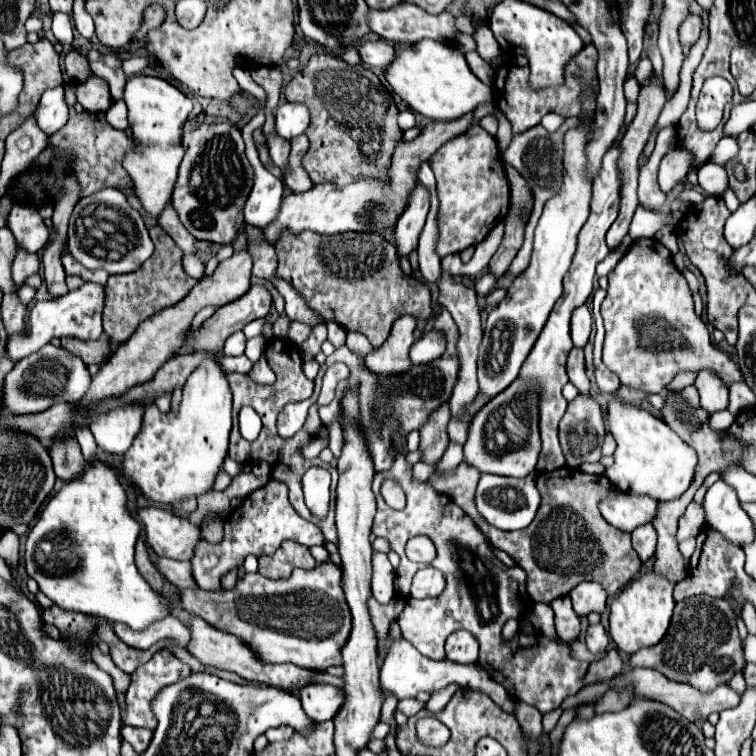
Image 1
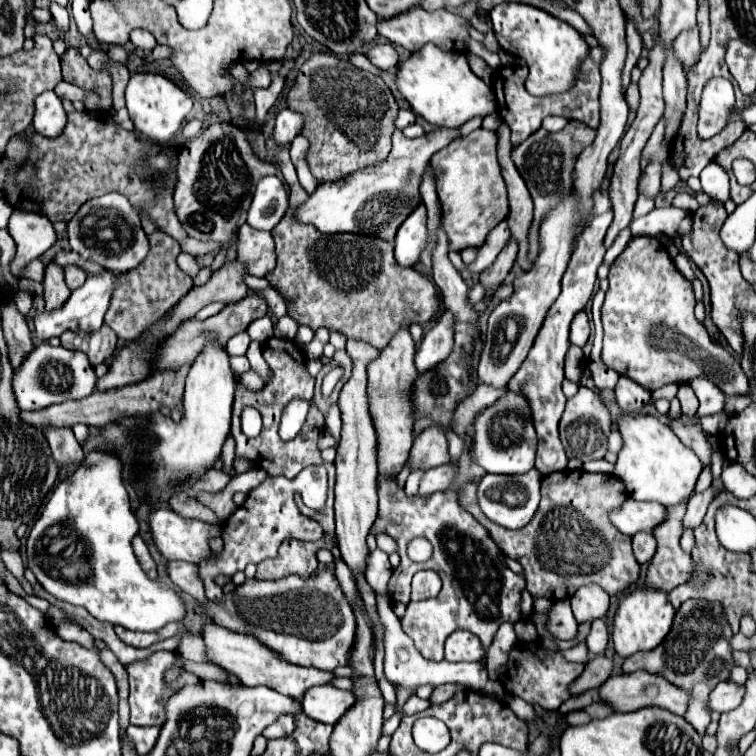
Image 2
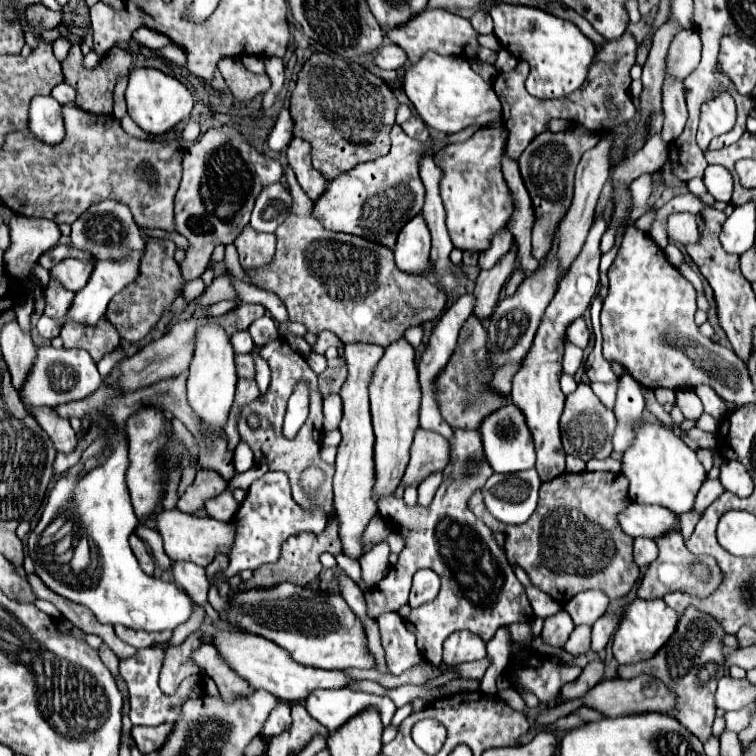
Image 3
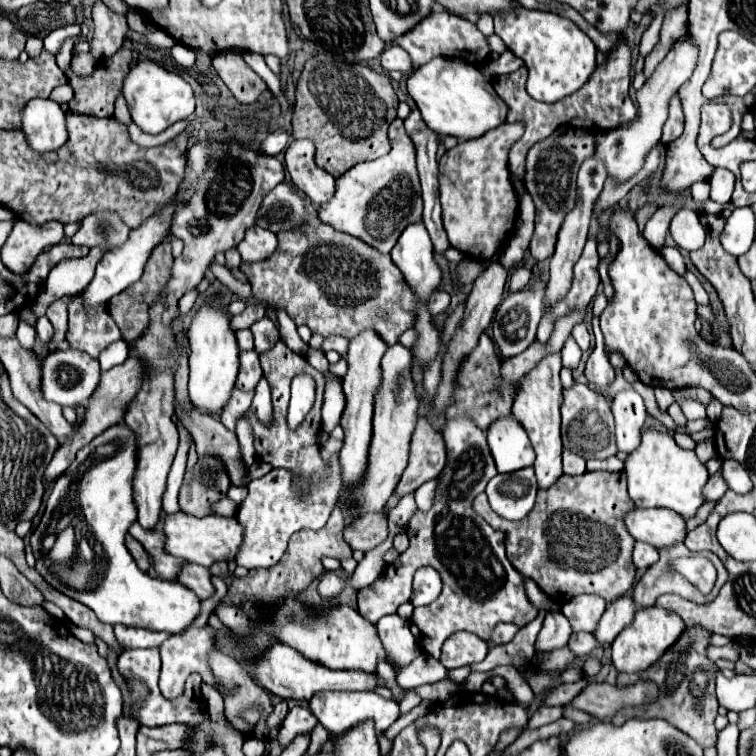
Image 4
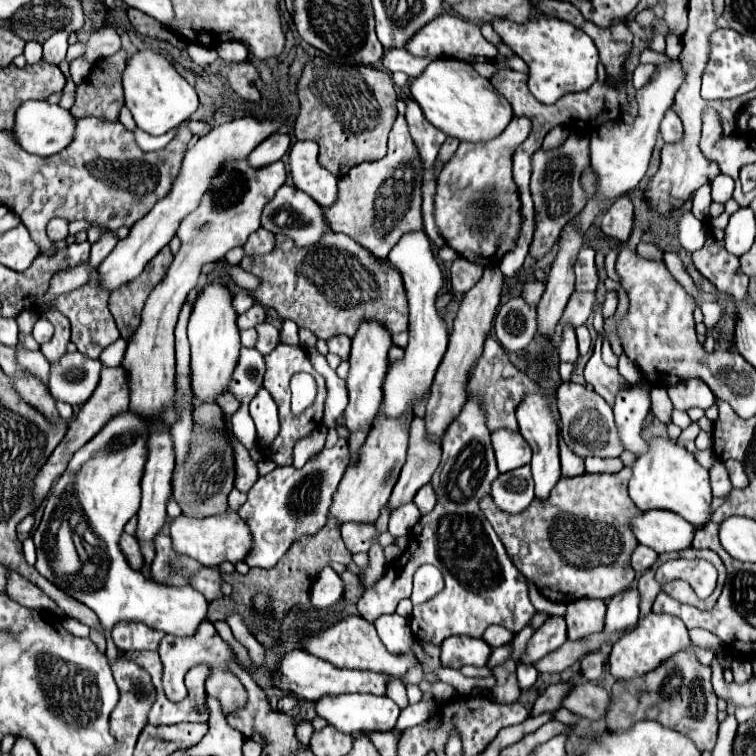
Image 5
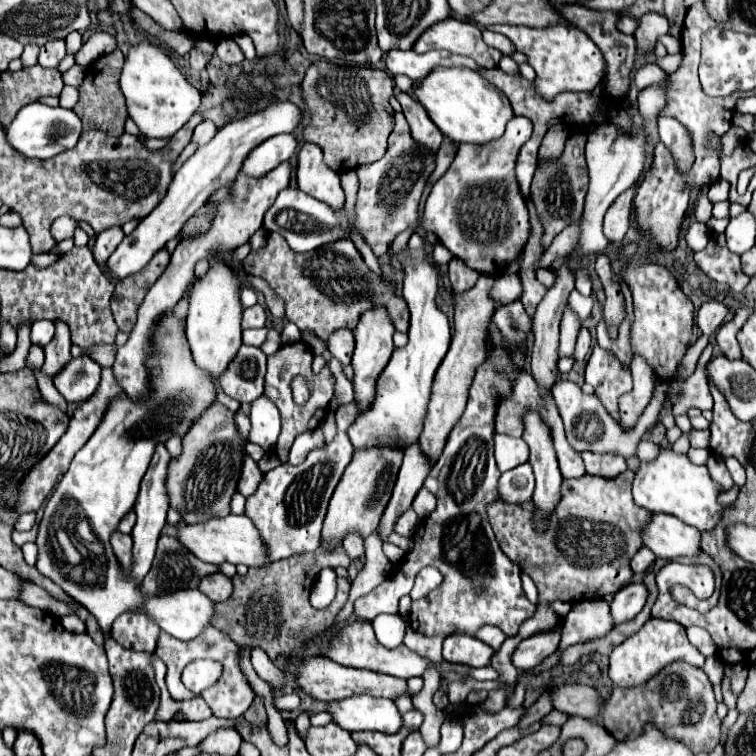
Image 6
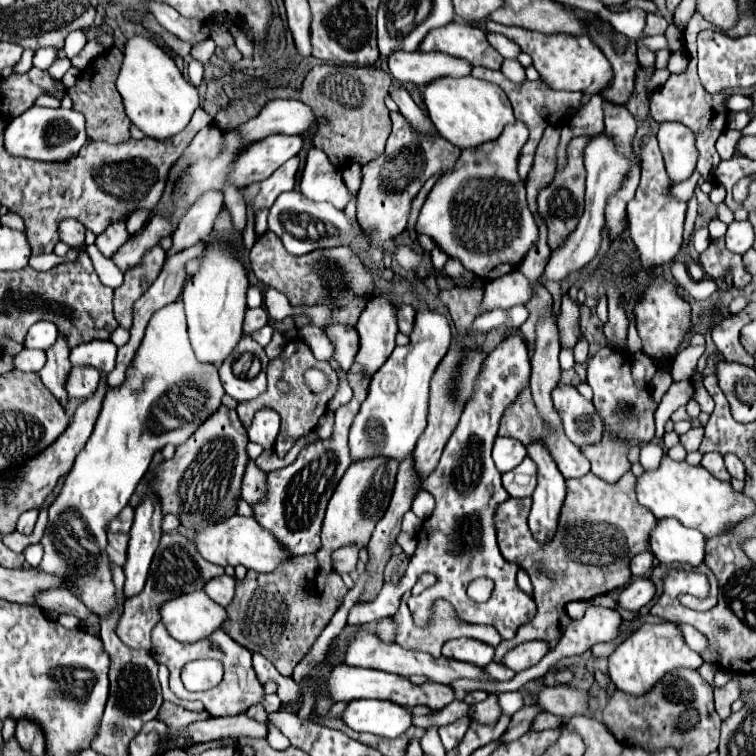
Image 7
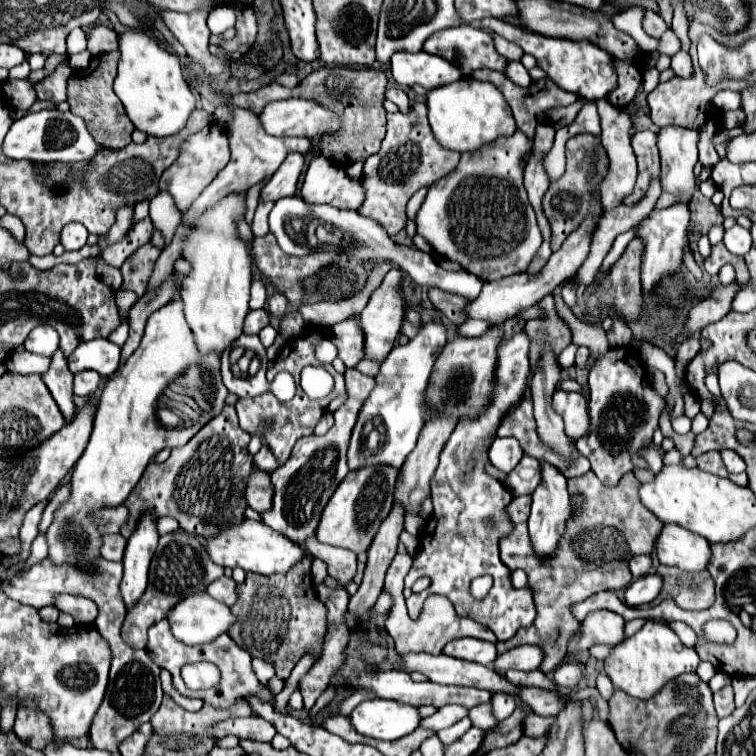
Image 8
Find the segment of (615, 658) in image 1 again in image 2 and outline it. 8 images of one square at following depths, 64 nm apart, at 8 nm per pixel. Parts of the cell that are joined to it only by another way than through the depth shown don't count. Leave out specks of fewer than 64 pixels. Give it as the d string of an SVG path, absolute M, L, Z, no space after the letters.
M596 656L594 660L590 660L582 672L582 676L576 680L576 684L572 684L572 694L580 694L588 688L600 688L614 670L614 660L608 656Z

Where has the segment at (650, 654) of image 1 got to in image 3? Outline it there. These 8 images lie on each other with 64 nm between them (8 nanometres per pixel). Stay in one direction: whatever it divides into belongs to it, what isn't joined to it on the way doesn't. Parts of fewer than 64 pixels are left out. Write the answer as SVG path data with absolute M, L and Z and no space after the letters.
M688 606L682 614L680 614L680 620L678 620L678 626L674 630L674 634L670 636L670 640L656 652L656 656L648 658L648 660L642 660L642 662L636 662L636 664L624 664L618 668L618 676L620 678L634 678L638 674L650 674L654 678L660 678L678 698L678 706L676 710L672 710L670 714L676 716L680 720L680 724L684 724L690 732L694 732L696 738L700 738L702 742L712 734L712 722L714 722L714 712L716 712L716 706L714 706L714 692L716 692L716 684L718 680L724 676L724 670L726 670L726 656L724 656L724 642L722 638L726 636L724 628L720 626L720 622L712 616L708 616L706 612L698 610L696 606Z

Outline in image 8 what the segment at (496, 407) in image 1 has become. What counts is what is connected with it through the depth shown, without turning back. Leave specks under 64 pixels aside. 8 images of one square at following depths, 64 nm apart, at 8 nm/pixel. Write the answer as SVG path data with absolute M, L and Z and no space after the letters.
M496 438L490 446L490 462L502 472L514 470L522 456L524 450L514 438Z

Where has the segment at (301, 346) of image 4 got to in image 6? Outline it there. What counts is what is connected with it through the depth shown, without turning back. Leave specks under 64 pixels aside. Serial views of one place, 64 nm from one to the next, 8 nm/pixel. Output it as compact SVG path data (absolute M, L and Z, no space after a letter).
M286 322L284 330L282 330L282 342L284 344L294 344L294 342L300 342L300 340L302 340L302 336L300 336L298 326L292 324L292 322Z

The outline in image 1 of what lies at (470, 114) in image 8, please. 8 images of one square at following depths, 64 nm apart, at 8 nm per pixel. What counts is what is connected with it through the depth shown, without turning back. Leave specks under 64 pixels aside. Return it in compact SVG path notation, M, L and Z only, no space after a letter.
M420 40L402 46L400 54L386 66L384 76L392 90L414 110L430 120L454 120L472 112L478 104L492 100L492 88L482 84L468 68L464 54L450 44L436 40Z

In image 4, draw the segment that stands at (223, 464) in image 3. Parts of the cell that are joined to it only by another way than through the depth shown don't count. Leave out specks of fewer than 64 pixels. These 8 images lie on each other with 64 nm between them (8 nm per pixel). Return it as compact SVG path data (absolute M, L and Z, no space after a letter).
M194 408L187 418L182 418L182 421L196 442L198 458L204 458L204 456L218 458L224 464L230 482L234 486L242 486L246 468L240 460L236 434L226 430L218 418L204 416Z

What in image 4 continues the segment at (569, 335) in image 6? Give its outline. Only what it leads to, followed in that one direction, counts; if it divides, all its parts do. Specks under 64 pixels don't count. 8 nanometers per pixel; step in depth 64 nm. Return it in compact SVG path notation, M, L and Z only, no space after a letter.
M572 338L566 340L566 344L564 344L564 348L562 348L560 354L562 354L562 366L564 366L564 368L574 370L574 368L580 364L582 350L578 348L578 344L576 344Z

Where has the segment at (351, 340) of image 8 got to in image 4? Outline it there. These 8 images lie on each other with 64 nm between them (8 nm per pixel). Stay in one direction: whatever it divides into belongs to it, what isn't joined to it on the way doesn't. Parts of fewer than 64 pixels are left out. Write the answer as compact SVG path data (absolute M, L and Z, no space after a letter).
M326 336L322 342L322 352L336 350L340 356L346 356L346 348L348 348L348 340L344 340L342 336Z

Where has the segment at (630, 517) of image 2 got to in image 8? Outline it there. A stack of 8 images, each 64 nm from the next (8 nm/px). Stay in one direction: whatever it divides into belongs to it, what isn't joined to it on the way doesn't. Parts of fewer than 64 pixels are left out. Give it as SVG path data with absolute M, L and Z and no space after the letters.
M664 524L656 538L656 554L664 566L698 572L708 566L710 542L678 524Z

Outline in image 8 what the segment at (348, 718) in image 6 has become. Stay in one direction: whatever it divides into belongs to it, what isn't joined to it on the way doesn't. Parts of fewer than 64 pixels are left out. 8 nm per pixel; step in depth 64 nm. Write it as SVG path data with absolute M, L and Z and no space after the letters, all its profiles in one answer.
M366 700L360 702L352 714L350 722L356 732L378 738L378 740L398 740L418 728L418 710L410 704L396 704L394 700Z

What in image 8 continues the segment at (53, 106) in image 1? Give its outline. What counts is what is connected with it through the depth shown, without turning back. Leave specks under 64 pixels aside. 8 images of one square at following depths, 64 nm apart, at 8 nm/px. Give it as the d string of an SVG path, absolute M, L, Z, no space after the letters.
M40 110L40 112L30 112L18 120L12 122L2 152L8 158L14 160L30 160L30 162L80 162L88 160L100 144L94 142L94 138L88 134L86 124L80 116L60 110Z

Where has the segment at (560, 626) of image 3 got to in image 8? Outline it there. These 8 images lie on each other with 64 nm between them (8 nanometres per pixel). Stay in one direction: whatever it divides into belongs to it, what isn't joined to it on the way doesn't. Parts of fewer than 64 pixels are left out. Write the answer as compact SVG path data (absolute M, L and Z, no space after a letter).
M524 644L524 646L516 646L504 654L500 654L494 660L494 668L498 670L536 670L544 660L544 652L540 652L538 646L534 644Z

